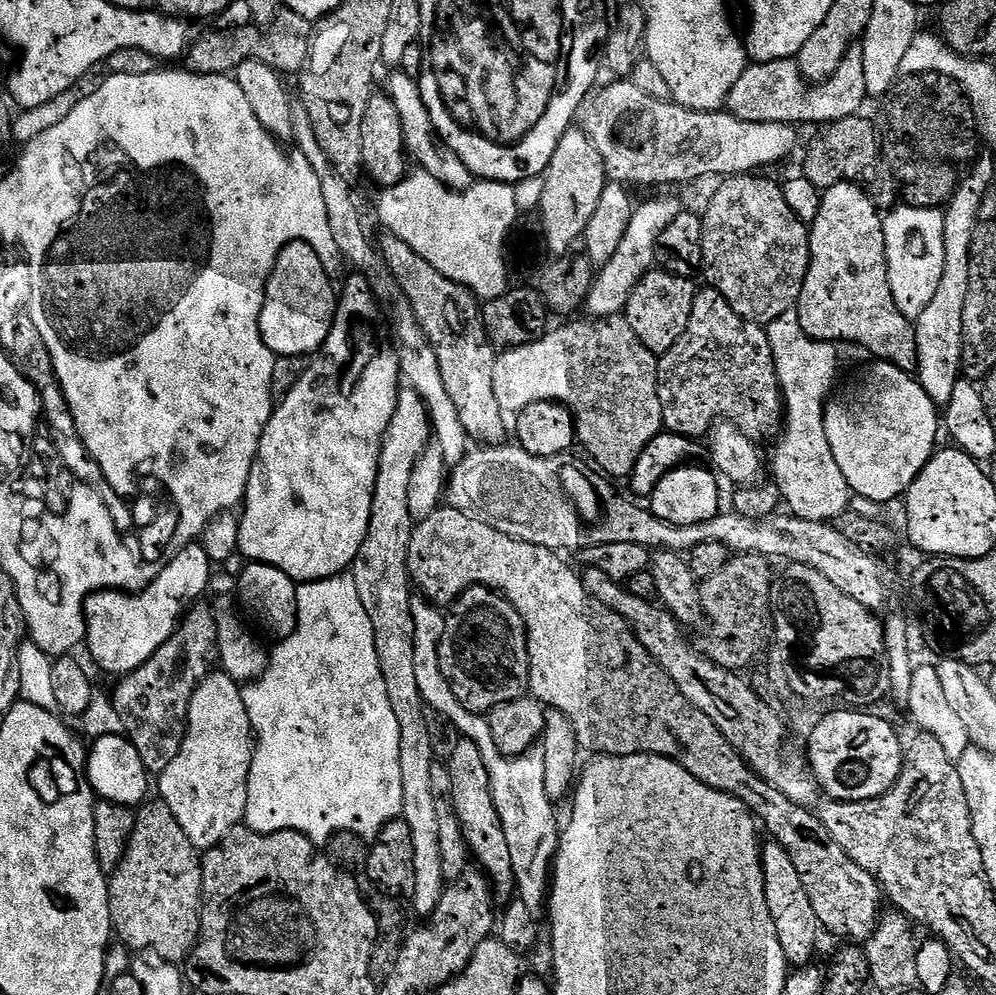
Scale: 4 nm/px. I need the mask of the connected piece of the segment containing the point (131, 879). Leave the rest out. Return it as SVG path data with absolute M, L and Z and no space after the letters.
M162 802L145 803L136 813L134 834L124 861L108 881L115 935L132 948L145 948L164 962L184 962L200 937L204 909L204 865L201 853Z

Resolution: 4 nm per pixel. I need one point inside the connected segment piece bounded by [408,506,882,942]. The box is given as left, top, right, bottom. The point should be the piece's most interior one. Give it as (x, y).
(585, 660)

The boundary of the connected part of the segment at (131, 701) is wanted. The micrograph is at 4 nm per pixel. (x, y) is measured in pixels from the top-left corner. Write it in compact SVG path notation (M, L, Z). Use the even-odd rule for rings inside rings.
M204 602L197 603L184 613L176 633L160 647L138 670L119 677L116 692L111 693L113 705L122 718L122 726L132 745L142 754L142 762L147 766L149 773L159 774L174 762L180 752L185 734L188 733L188 711L190 702L200 683L208 677L214 668L214 653L217 651L218 626L216 612L208 609Z

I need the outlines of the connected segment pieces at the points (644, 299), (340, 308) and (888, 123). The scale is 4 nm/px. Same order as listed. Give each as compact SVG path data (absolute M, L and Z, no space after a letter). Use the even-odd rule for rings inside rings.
M651 270L633 288L623 315L635 336L658 358L677 344L689 325L690 310L694 310L694 298L698 288L695 283L663 270Z
M363 278L352 280L344 288L344 294L339 297L336 306L336 315L333 318L333 326L323 345L315 353L314 359L309 363L308 369L302 374L298 386L290 390L285 400L275 405L270 422L260 439L258 454L254 466L250 470L248 479L248 491L243 497L244 512L240 516L240 550L239 555L248 562L269 564L286 573L291 580L297 582L311 582L313 580L328 580L332 576L347 573L355 565L362 546L368 537L370 530L370 518L374 506L374 492L376 479L378 478L378 464L380 462L380 448L384 445L384 436L388 432L394 412L398 406L398 398L402 391L402 375L400 371L400 358L397 349L390 343L390 332L384 329L386 316L382 311L382 304L375 293L368 287L368 281Z
M919 73L916 76L904 76L897 79L890 95L883 101L884 109L880 112L880 124L878 120L878 135L880 137L880 147L884 150L884 158L888 161L892 177L896 180L896 186L903 203L910 208L939 208L943 209L951 199L955 191L958 190L960 181L963 180L966 173L972 168L977 159L978 150L976 147L980 144L980 136L976 133L976 115L977 109L968 98L968 93L964 91L963 86L954 78L938 73Z

